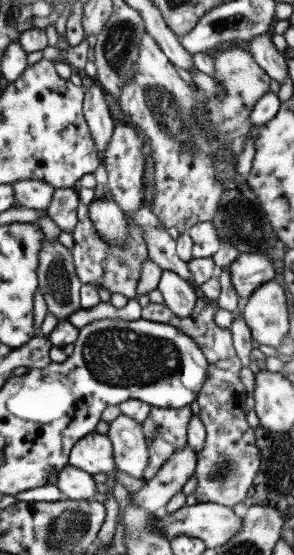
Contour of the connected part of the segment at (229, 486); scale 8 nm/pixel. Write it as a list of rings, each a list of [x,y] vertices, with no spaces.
[[[199,295],[196,306],[189,315],[179,318],[165,305],[151,304],[140,311],[140,318],[157,323],[169,323],[184,332],[193,340],[206,359],[206,378],[197,392],[198,416],[205,431],[205,441],[196,453],[194,477],[197,480],[192,491],[199,503],[218,503],[233,507],[244,501],[247,490],[259,467],[259,454],[256,431],[251,429],[241,409],[243,385],[239,381],[238,371],[242,367],[240,359],[232,346],[230,331],[215,324],[213,313],[218,309],[215,301]]]

